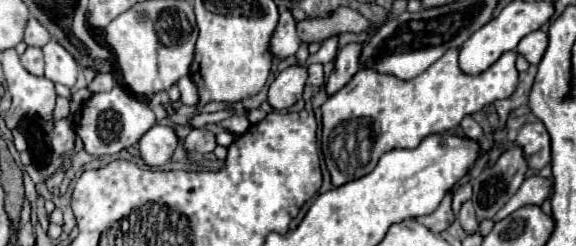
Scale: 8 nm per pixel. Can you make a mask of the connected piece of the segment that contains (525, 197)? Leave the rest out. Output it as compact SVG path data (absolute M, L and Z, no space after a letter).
M533 175L529 179L523 181L523 185L519 187L519 191L505 203L505 207L501 207L493 221L501 221L503 217L507 217L509 213L513 213L515 209L523 207L523 205L541 205L547 197L551 195L551 181L539 175Z

